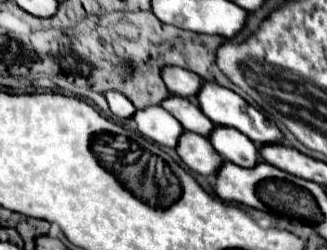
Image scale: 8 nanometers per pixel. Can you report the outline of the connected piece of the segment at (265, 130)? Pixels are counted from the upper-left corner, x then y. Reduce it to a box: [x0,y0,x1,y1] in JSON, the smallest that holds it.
[197,83,283,147]

